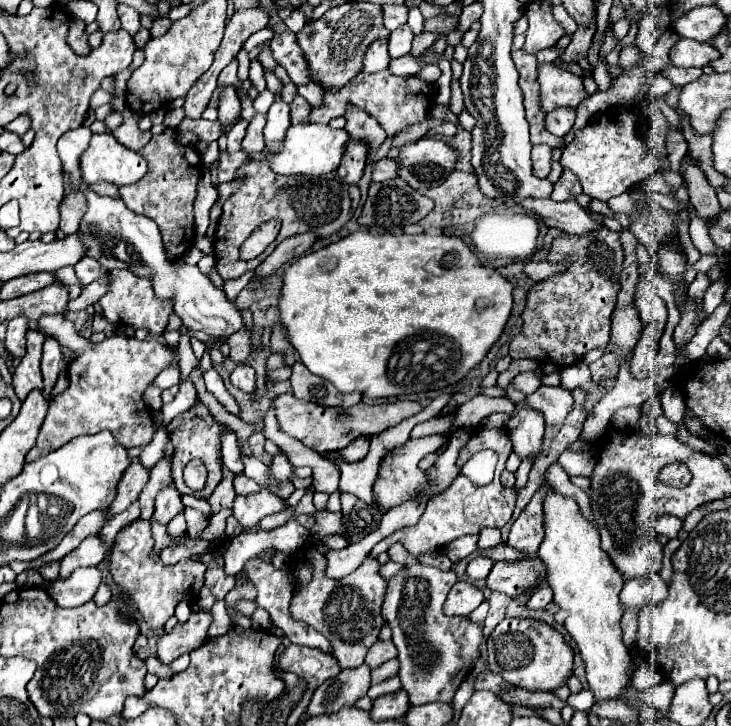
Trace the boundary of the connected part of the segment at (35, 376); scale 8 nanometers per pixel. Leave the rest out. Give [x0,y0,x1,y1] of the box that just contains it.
[14,330,44,400]

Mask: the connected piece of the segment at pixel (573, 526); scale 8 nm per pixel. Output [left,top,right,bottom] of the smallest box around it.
[538,492,630,700]

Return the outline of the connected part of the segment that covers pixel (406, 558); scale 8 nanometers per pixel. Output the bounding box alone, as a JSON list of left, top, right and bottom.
[387,542,418,566]

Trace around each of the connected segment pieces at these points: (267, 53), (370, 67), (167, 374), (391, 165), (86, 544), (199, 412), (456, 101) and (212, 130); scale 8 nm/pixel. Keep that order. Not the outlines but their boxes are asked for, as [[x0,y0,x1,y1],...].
[[256,46,280,72],[364,40,390,74],[151,366,180,390],[372,158,396,182],[56,536,106,580],[170,402,222,498],[450,80,464,116],[178,116,222,142]]

